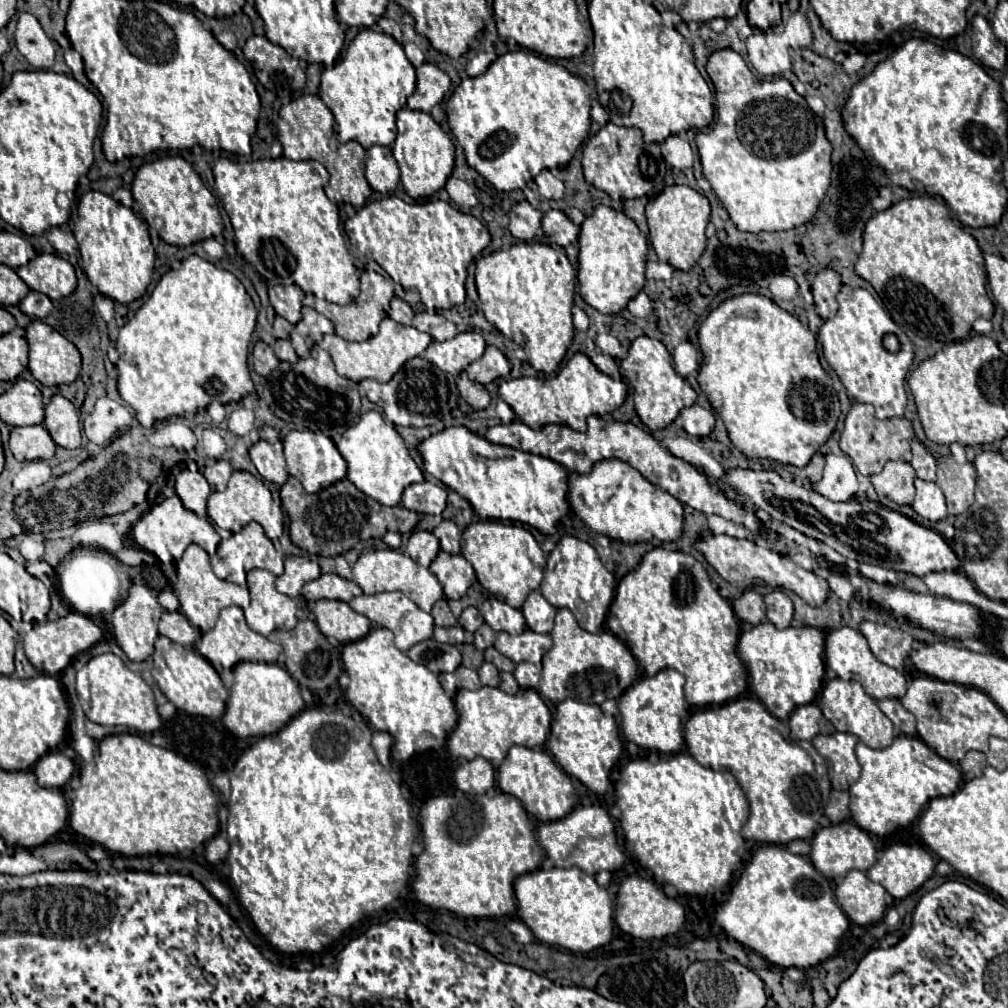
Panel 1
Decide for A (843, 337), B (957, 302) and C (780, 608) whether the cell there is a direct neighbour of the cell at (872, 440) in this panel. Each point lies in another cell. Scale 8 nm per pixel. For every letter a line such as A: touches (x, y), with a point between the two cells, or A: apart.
A: touches (875, 411)
B: apart
C: apart

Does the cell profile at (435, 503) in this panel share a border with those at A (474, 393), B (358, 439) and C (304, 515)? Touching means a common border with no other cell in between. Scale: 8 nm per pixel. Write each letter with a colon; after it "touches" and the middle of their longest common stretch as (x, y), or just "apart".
A: apart
B: touches (406, 487)
C: touches (406, 507)

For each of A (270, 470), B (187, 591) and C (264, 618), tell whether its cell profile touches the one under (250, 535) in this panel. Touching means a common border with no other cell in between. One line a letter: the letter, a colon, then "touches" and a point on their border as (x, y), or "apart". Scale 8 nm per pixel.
A: apart
B: touches (223, 579)
C: touches (258, 568)

